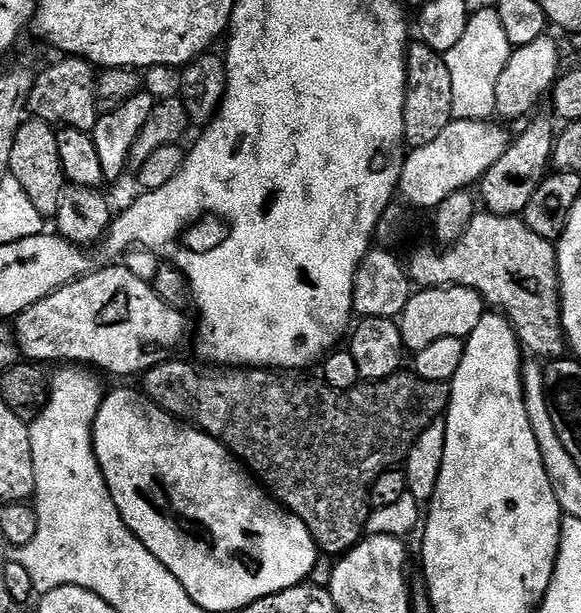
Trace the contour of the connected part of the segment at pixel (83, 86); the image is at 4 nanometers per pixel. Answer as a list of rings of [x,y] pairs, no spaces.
[[[74,57],[60,58],[60,63],[55,63],[52,67],[47,67],[44,71],[40,70],[35,77],[33,93],[29,93],[27,102],[28,112],[34,118],[45,121],[59,127],[72,127],[82,131],[94,132],[95,123],[99,120],[99,94],[95,88],[97,82],[97,71],[86,59],[76,59]]]

